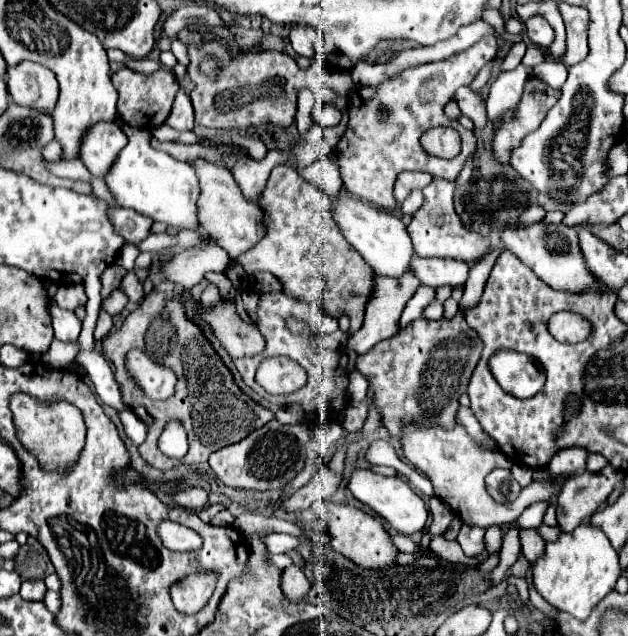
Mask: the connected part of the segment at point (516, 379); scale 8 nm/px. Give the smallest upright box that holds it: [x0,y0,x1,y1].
[488,349,544,399]

